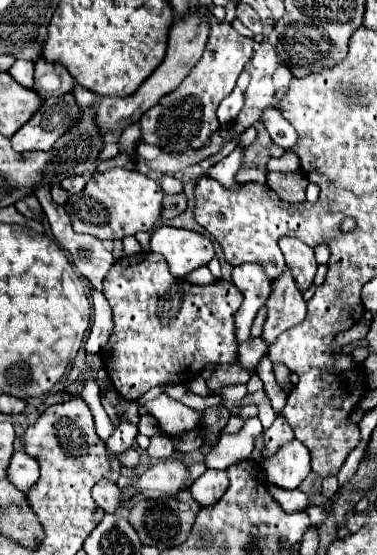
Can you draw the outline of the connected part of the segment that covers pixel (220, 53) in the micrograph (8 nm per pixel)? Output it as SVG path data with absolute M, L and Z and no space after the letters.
M212 17L210 27L210 39L206 45L206 51L198 65L190 71L190 75L180 83L178 89L162 97L154 107L150 107L142 119L142 143L160 145L164 151L178 151L188 153L204 147L212 133L220 129L220 123L216 119L216 109L224 97L232 93L236 87L236 79L240 77L244 65L252 57L254 41L248 37L242 37L232 25L216 23Z

